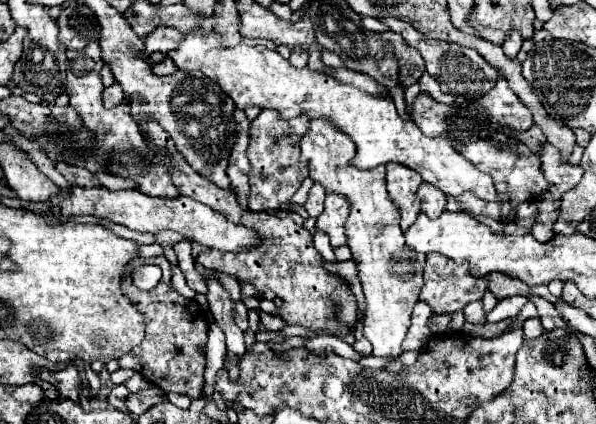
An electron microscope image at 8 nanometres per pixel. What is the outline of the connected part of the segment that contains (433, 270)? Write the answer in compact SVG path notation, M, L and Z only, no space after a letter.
M429 253L427 261L425 261L425 285L421 291L421 301L425 301L433 313L451 313L451 311L459 311L463 309L467 303L483 299L485 291L487 291L487 281L477 279L469 273L467 263L457 265L455 261L439 255L439 253Z

